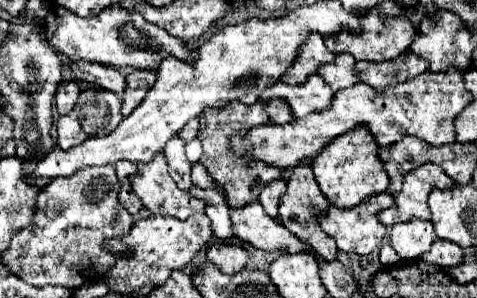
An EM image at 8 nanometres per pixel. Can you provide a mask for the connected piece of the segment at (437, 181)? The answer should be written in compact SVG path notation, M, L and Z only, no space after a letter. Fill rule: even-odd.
M422 164L418 166L414 172L408 172L404 178L404 188L400 190L398 196L394 196L396 200L396 220L388 220L388 210L382 210L378 214L378 220L382 220L382 224L392 226L398 222L408 222L412 218L422 218L422 220L430 220L430 208L428 208L428 194L434 188L452 188L456 186L454 180L450 180L442 168L438 168L436 164Z

